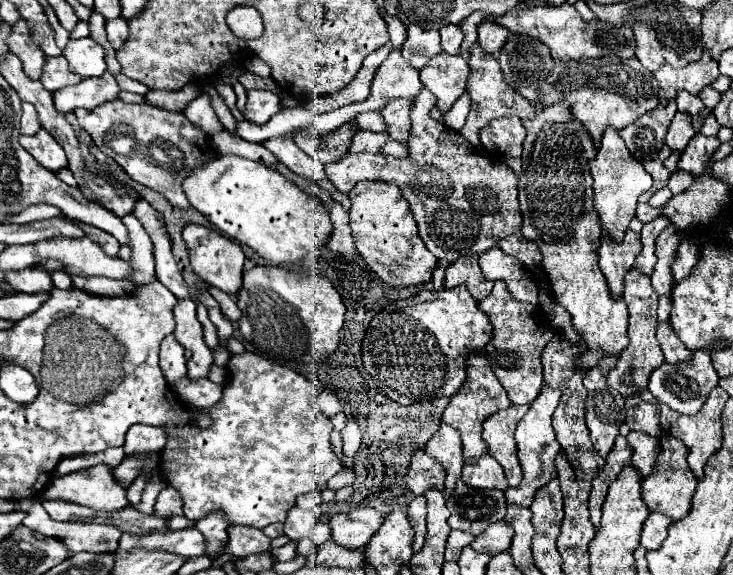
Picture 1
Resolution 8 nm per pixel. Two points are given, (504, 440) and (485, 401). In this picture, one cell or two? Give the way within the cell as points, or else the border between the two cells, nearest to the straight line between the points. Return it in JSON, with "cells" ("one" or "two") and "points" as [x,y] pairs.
{"cells":"two","points":[[488,453],[487,444],[482,438],[484,420],[492,416],[492,414],[508,408],[511,404]]}

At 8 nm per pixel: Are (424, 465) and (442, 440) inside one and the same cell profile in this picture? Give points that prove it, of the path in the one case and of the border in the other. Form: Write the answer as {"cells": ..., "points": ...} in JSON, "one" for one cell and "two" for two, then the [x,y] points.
{"cells":"two","points":[[424,449],[430,456],[439,460],[442,466],[444,466],[445,471],[447,471],[445,493]]}

